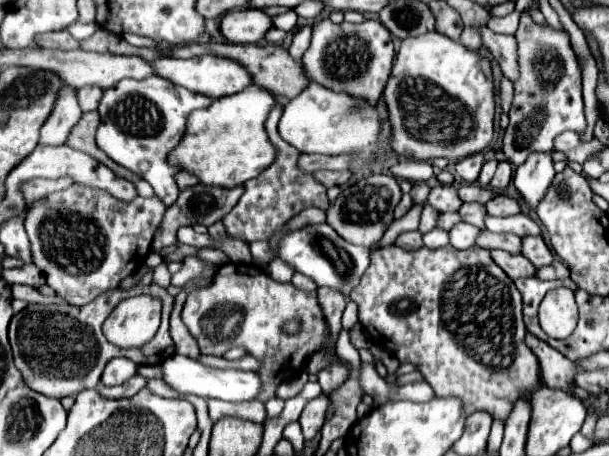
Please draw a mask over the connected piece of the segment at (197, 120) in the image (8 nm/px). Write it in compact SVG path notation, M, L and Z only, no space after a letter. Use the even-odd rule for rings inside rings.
M251 84L241 92L213 100L211 106L203 110L193 110L187 116L187 126L177 148L167 156L167 162L179 170L187 170L201 184L235 188L245 184L263 172L271 158L275 158L275 148L271 146L267 132L263 132L263 122L277 98L267 90Z

